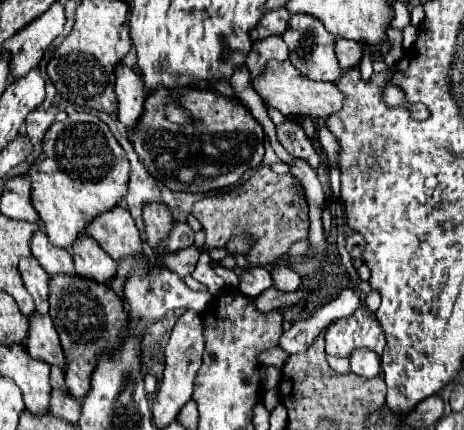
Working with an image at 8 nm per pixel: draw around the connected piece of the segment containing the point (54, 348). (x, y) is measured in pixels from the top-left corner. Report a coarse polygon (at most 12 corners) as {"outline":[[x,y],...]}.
{"outline":[[48,315],[32,317],[26,351],[32,359],[68,367]]}

